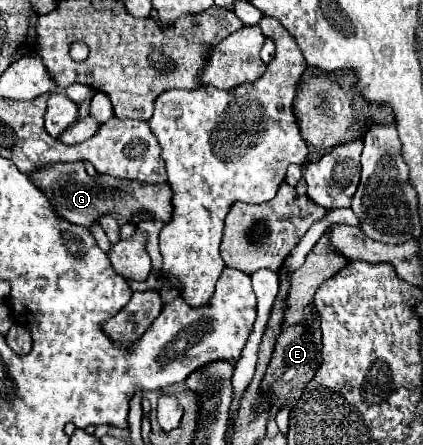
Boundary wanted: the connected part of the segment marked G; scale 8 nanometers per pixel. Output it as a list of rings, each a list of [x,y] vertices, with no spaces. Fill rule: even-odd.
[[[59,162],[53,166],[41,166],[39,170],[33,170],[29,174],[29,178],[49,198],[49,202],[55,206],[55,214],[59,214],[59,218],[73,222],[73,224],[87,226],[87,228],[107,212],[115,212],[127,220],[131,220],[131,216],[141,210],[151,212],[155,220],[169,222],[169,218],[171,218],[169,184],[149,186],[149,184],[119,180],[119,178],[105,176],[105,174],[97,174],[95,178],[91,178],[85,172],[83,162],[69,162],[69,164]]]

